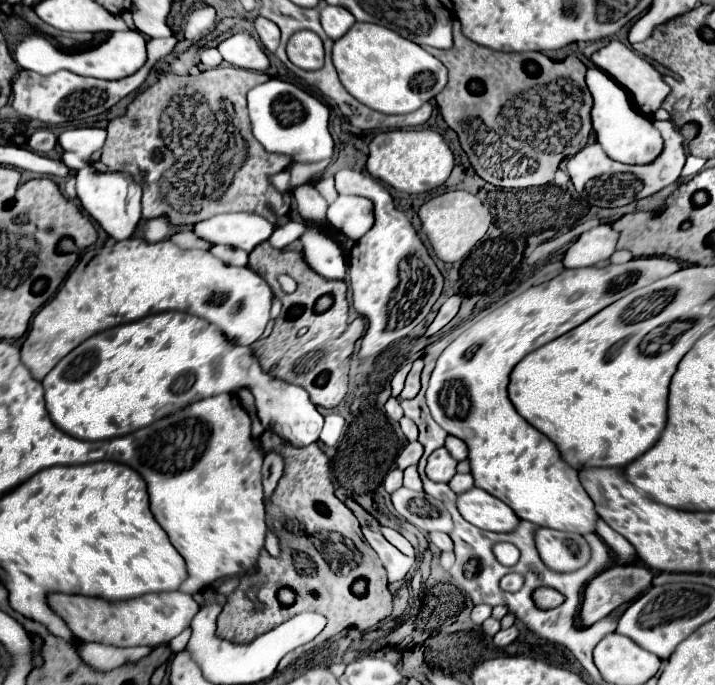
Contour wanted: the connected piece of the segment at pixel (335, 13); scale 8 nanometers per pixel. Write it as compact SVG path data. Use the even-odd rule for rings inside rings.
M325 6L321 10L321 26L331 40L341 38L353 24L355 18L341 6Z

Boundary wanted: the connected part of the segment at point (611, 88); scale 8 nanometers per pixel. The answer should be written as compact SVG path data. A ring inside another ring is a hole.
M591 64L587 68L585 82L593 96L593 108L591 108L593 132L601 148L605 148L605 154L623 164L649 164L651 160L655 160L655 156L663 148L661 134L653 128L653 122L649 118L631 108L627 92L619 84L615 84L605 72L601 72Z

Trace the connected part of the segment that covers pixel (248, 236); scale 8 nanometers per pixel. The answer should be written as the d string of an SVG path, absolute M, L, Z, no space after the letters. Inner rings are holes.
M237 212L219 214L193 226L193 232L211 244L229 244L251 252L261 242L269 240L275 226L259 214Z

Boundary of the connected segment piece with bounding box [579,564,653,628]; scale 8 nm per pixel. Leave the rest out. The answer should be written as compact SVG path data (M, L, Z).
M629 564L629 566L611 566L603 572L599 572L593 580L587 582L585 590L583 590L583 602L581 602L581 612L579 612L579 618L581 618L581 624L585 628L593 626L595 622L599 622L601 618L609 616L613 610L617 610L619 606L627 604L629 600L633 600L637 594L645 592L649 586L651 586L651 570L645 568L645 566L637 566L637 564Z

